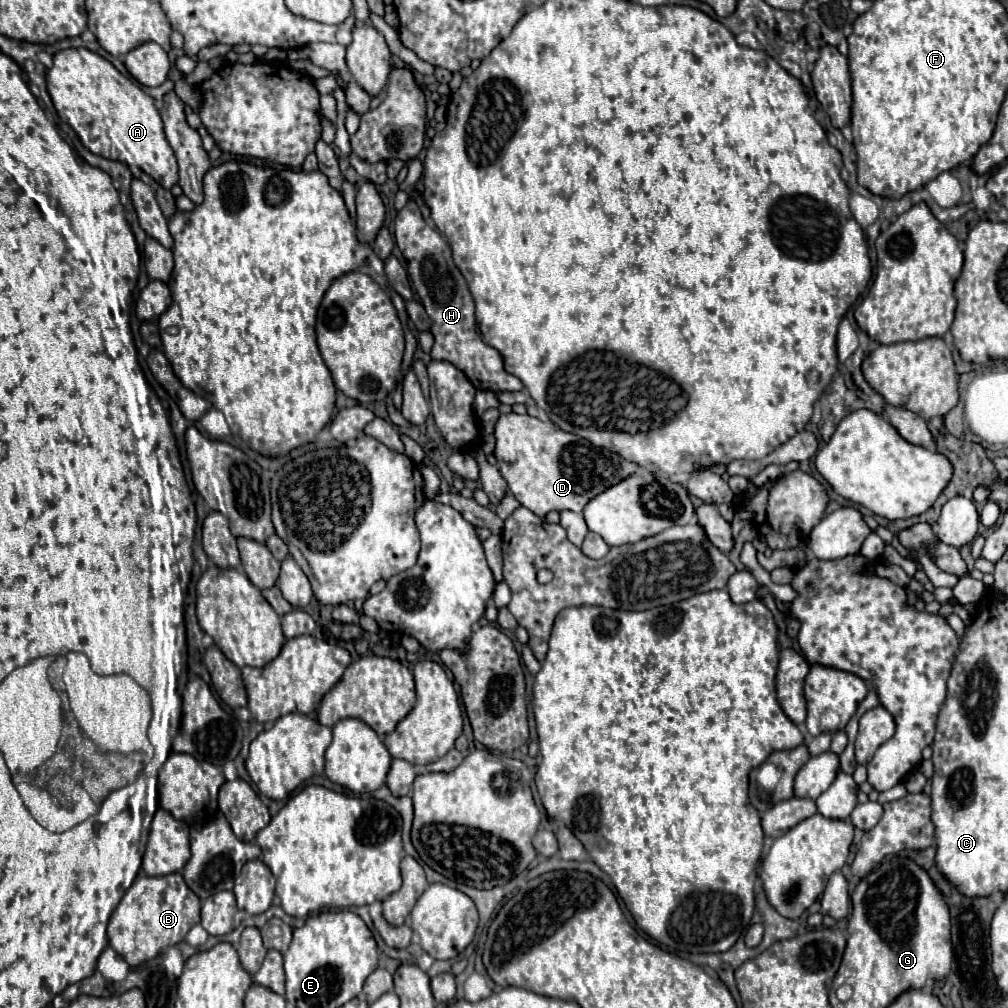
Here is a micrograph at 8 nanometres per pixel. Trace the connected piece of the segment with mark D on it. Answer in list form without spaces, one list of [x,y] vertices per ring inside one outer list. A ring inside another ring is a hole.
[[[501,414],[495,424],[495,438],[495,458],[501,476],[511,494],[537,516],[545,516],[551,510],[581,512],[603,488],[617,484],[623,476],[637,470],[637,464],[623,460],[619,454],[597,448],[589,440],[563,432],[553,422],[541,422],[529,414]]]

